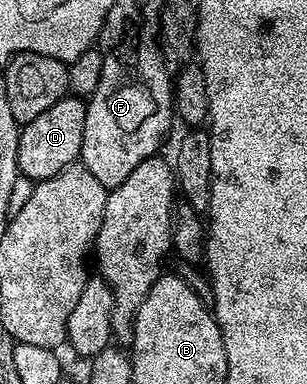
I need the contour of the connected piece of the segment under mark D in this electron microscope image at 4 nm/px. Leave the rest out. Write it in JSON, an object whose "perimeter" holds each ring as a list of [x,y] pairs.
{"perimeter":[[[72,93],[55,101],[51,109],[43,109],[39,117],[21,127],[19,137],[19,153],[17,154],[17,170],[29,181],[40,181],[47,177],[55,177],[59,169],[78,162],[83,145],[83,129],[87,121],[87,103],[84,98]]]}

